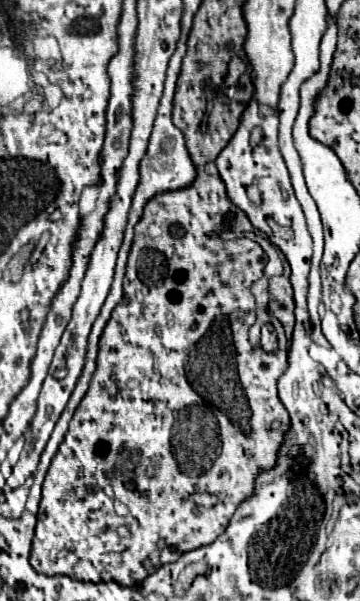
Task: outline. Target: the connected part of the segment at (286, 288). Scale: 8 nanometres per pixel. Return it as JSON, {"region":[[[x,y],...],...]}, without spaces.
{"region":[[[286,267],[288,279],[280,277],[270,277],[270,313],[280,319],[280,323],[286,329],[286,337],[292,337],[294,331],[294,295],[292,295],[292,285],[290,285],[290,273]]]}

